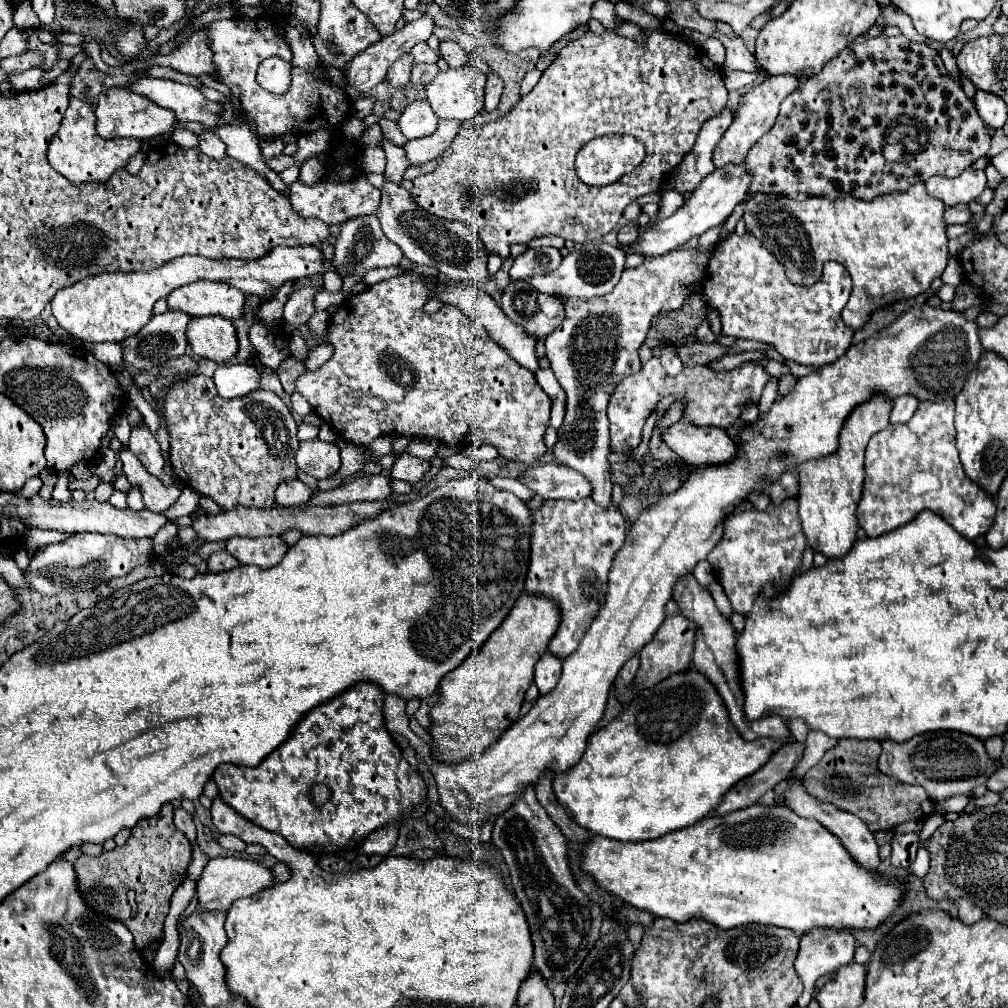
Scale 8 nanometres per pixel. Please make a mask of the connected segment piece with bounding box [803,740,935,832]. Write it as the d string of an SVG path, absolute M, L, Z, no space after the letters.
M839 740L835 748L827 750L825 756L803 776L807 792L819 800L827 800L837 808L843 808L867 824L871 832L893 830L907 820L923 822L933 814L933 802L927 792L919 786L899 782L877 768L881 744L875 740Z

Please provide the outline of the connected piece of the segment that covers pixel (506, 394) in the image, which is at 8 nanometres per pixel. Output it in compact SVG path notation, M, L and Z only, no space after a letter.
M407 272L352 295L347 310L343 304L341 310L331 316L329 328L321 336L323 344L333 346L333 356L317 372L305 372L297 380L297 392L343 440L363 450L367 458L363 474L367 476L383 470L369 450L371 442L381 434L437 438L457 448L467 444L493 444L499 448L499 456L517 462L535 462L547 450L543 434L549 426L551 400L547 400L547 394L539 388L535 374L519 366L487 330L467 318L465 312L455 306L443 306L437 314L425 314L423 306L431 300L429 282L427 276Z

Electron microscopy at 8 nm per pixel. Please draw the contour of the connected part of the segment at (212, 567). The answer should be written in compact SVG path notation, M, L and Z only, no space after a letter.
M219 550L219 552L213 552L209 558L207 558L207 568L209 572L223 572L223 570L231 570L239 566L239 562L227 552L227 550Z

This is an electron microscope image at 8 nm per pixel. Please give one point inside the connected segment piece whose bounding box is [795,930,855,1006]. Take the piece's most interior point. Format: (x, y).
(820, 953)

